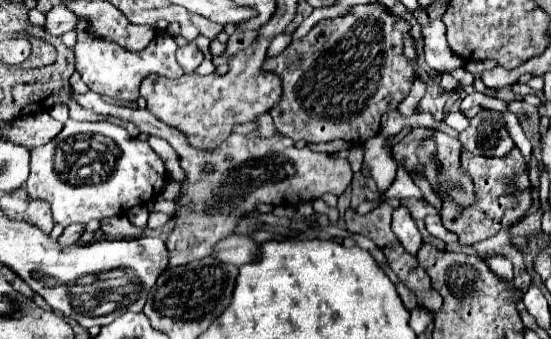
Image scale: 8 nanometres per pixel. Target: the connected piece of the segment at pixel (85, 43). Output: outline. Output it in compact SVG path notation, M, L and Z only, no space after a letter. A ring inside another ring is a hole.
M77 17L77 25L75 25L75 33L77 33L77 43L73 47L75 53L75 69L79 71L81 79L87 83L87 87L99 95L113 95L117 99L125 99L125 101L133 101L133 95L139 95L139 83L155 73L155 75L163 75L163 77L181 77L183 69L179 67L179 63L175 61L175 51L177 51L177 43L175 39L161 31L157 33L157 37L151 41L151 45L139 53L131 53L127 49L123 49L121 45L115 45L113 41L95 37L91 33L91 23L83 21L83 17Z

